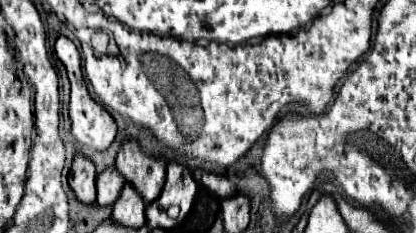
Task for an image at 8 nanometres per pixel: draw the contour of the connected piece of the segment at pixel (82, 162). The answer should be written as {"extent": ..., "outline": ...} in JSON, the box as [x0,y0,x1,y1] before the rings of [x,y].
{"extent":[69,155,95,203],"outline":[[[75,155],[71,171],[69,171],[69,187],[73,189],[75,197],[85,203],[95,203],[95,167],[89,159]]]}

